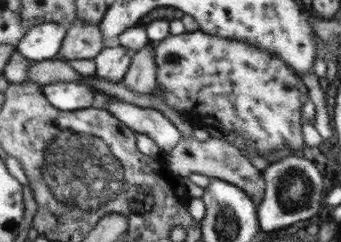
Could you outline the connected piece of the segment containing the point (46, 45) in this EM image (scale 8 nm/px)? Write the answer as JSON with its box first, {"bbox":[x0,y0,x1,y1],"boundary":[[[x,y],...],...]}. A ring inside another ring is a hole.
{"bbox":[17,23,73,61],"boundary":[[[44,23],[31,27],[18,45],[17,51],[32,61],[61,58],[65,40],[73,24]]]}

